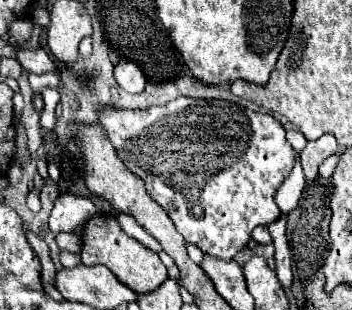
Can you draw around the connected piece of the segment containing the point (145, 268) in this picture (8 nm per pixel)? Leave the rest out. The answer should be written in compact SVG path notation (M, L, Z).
M94 215L82 231L82 263L84 265L104 265L108 267L124 285L128 285L136 293L150 293L158 289L166 281L166 267L162 265L160 257L146 249L136 239L128 237L122 227L118 225L116 217L110 215Z

